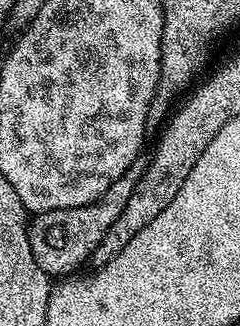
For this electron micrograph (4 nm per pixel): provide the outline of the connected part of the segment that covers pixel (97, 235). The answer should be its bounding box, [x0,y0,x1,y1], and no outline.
[29,156,147,279]

